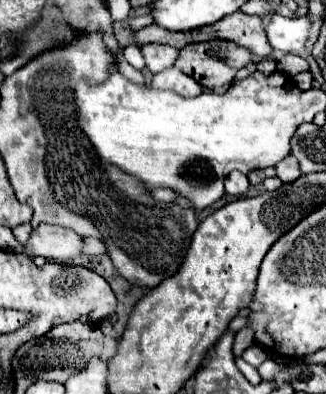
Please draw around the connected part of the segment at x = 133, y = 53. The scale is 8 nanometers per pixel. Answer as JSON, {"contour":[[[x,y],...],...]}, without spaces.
{"contour":[[[130,45],[124,49],[124,57],[126,61],[134,67],[134,69],[142,69],[144,67],[144,57],[142,57],[142,51],[138,45]]]}

